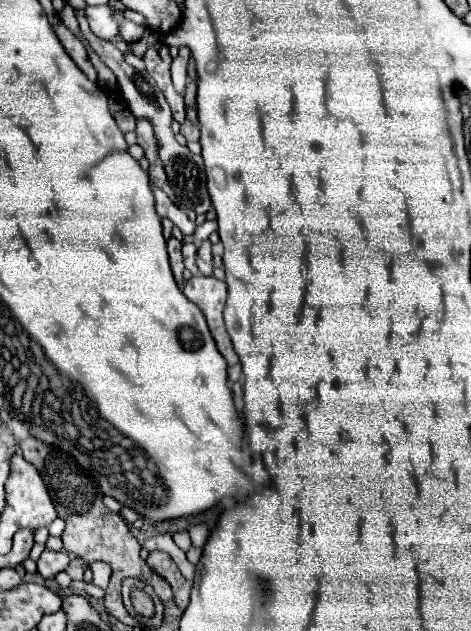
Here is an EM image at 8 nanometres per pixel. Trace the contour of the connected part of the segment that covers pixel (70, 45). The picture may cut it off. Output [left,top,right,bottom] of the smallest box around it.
[53,24,97,80]

